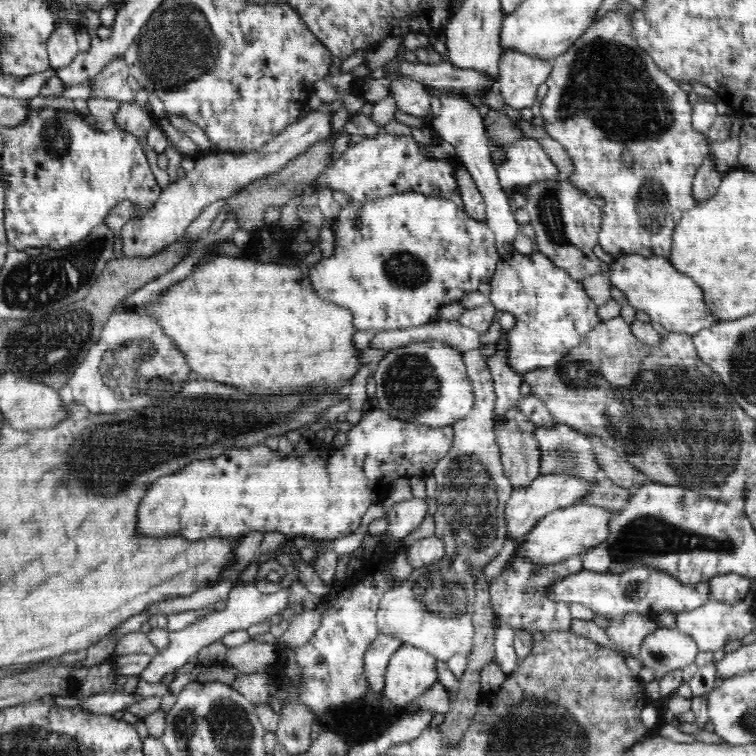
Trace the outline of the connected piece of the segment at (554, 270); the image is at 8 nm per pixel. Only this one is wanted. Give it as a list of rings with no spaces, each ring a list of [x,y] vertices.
[[[515,251],[508,260],[501,260],[500,258],[490,285],[491,289],[489,292],[489,298],[491,299],[491,303],[497,308],[497,310],[502,310],[502,312],[510,313],[516,317],[516,324],[507,331],[507,363],[520,375],[526,374],[526,372],[530,372],[532,370],[549,367],[560,362],[568,349],[575,347],[582,339],[585,338],[587,332],[590,332],[601,322],[600,317],[597,315],[598,306],[588,296],[588,293],[585,291],[584,285],[581,281],[572,280],[571,276],[567,274],[565,270],[558,268],[545,254],[542,254],[541,252],[534,251],[530,254],[521,254]]]

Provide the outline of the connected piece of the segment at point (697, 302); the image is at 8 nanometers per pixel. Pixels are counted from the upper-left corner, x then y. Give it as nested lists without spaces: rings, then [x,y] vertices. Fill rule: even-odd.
[[[623,254],[616,255],[615,261],[609,264],[609,281],[611,286],[618,288],[620,292],[624,292],[626,300],[636,310],[642,310],[649,314],[651,320],[658,322],[669,330],[670,333],[695,335],[703,328],[708,328],[714,323],[720,322],[715,318],[712,311],[704,304],[703,292],[700,287],[685,274],[680,274],[669,261],[669,257],[660,256],[642,256],[639,254]]]

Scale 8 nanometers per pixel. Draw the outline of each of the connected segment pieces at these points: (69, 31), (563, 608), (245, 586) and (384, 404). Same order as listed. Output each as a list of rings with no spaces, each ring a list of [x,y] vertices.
[[[58,22],[58,28],[51,32],[47,42],[48,64],[53,69],[68,66],[79,53],[74,27]]]
[[[576,554],[557,565],[539,565],[533,562],[526,562],[524,557],[514,555],[510,563],[506,565],[501,575],[489,582],[489,594],[493,611],[498,620],[508,623],[514,630],[549,633],[553,630],[569,630],[572,624],[570,617],[570,602],[554,602],[547,598],[547,588],[554,582],[583,570],[582,554]]]
[[[242,579],[236,581],[228,592],[226,600],[226,608],[222,611],[214,611],[205,614],[202,620],[194,622],[190,626],[176,632],[168,632],[168,646],[162,651],[158,651],[156,656],[152,656],[150,664],[141,670],[139,674],[146,682],[160,683],[163,676],[168,672],[176,671],[186,663],[190,664],[192,660],[199,659],[199,652],[205,646],[218,641],[228,632],[233,630],[246,630],[252,624],[260,624],[266,620],[275,620],[286,608],[288,608],[288,596],[290,596],[289,589],[281,589],[272,594],[264,594],[258,590],[254,582],[244,583]]]
[[[434,339],[391,349],[373,370],[379,409],[391,418],[432,428],[453,426],[463,420],[475,406],[475,397],[461,353]]]

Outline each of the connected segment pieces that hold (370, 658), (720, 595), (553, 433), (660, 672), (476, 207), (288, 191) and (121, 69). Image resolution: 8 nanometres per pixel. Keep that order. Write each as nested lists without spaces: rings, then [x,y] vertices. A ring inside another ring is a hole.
[[[380,634],[368,645],[364,656],[364,676],[369,688],[374,692],[383,690],[390,658],[402,644],[403,642],[395,636]]]
[[[734,573],[709,578],[707,583],[710,599],[730,605],[744,600],[751,586],[750,579]]]
[[[557,422],[553,424],[553,427],[536,425],[533,437],[538,440],[538,445],[540,445],[540,457],[542,457],[540,475],[565,472],[566,474],[575,474],[577,478],[583,478],[589,482],[597,482],[600,465],[595,458],[593,442],[581,431]]]
[[[659,627],[647,634],[640,645],[641,665],[656,671],[658,678],[695,662],[699,652],[695,640],[677,628]]]
[[[454,156],[454,170],[456,185],[458,185],[459,196],[462,198],[462,202],[465,206],[465,211],[470,217],[485,222],[486,211],[482,193],[477,189],[475,181],[470,175],[470,171],[462,165],[462,161]]]
[[[336,134],[314,143],[306,152],[299,154],[296,158],[290,160],[284,168],[278,172],[268,175],[261,180],[255,181],[250,185],[239,190],[239,192],[228,198],[227,204],[231,206],[239,223],[240,229],[248,230],[250,232],[257,231],[260,227],[264,227],[264,211],[268,206],[284,205],[293,196],[302,192],[303,188],[313,184],[315,178],[327,167],[327,164],[334,159],[331,156],[333,153],[333,140]]]
[[[124,55],[106,65],[98,74],[92,75],[89,81],[91,98],[109,98],[120,102],[134,102],[135,95],[128,85],[130,69],[123,60]]]

